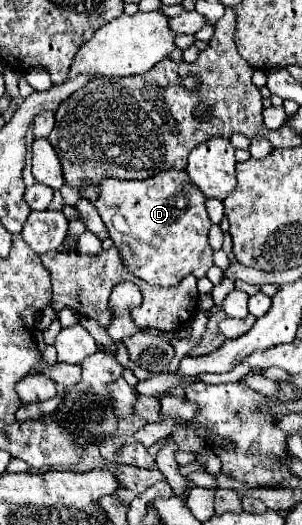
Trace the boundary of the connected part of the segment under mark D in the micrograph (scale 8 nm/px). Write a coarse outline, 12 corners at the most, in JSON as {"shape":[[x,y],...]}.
{"shape":[[186,170],[104,178],[92,202],[148,284],[206,276],[212,226]]}

